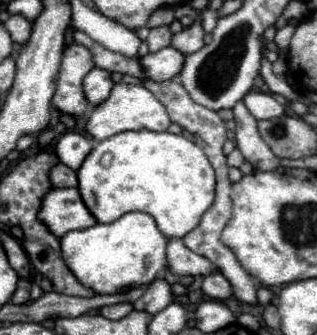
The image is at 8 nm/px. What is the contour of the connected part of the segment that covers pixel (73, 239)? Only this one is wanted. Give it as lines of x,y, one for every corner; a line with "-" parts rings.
126,213
114,223
96,223
82,231
70,231
60,239
62,259
78,281
96,293
118,293
128,287
150,285
166,269
166,237
148,213

